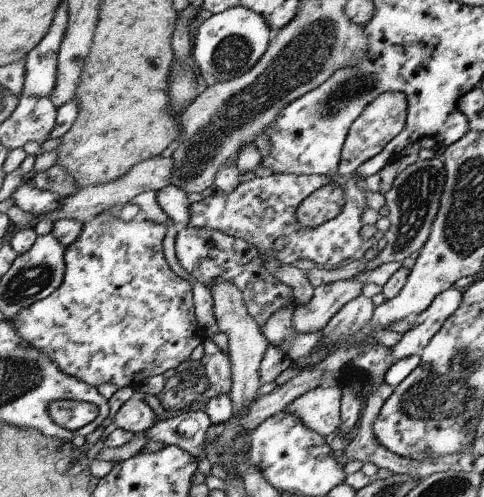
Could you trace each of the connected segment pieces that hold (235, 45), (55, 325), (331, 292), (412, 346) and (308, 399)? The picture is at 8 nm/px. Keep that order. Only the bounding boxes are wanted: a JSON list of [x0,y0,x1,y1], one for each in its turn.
[[191,4,270,82],[8,212,203,388],[291,280,365,334],[392,288,462,363],[285,386,341,437]]

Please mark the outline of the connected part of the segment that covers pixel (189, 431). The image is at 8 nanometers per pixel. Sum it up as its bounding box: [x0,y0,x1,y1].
[148,410,212,478]

